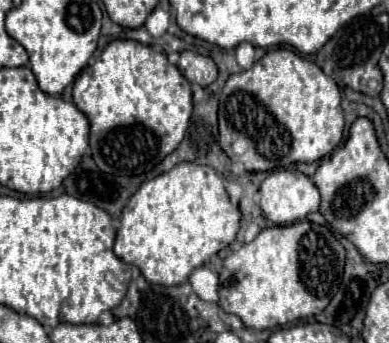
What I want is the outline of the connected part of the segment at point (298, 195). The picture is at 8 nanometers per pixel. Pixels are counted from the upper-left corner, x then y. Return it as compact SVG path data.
M297 170L271 172L263 180L259 194L263 216L277 226L299 222L319 210L319 190L311 178Z

